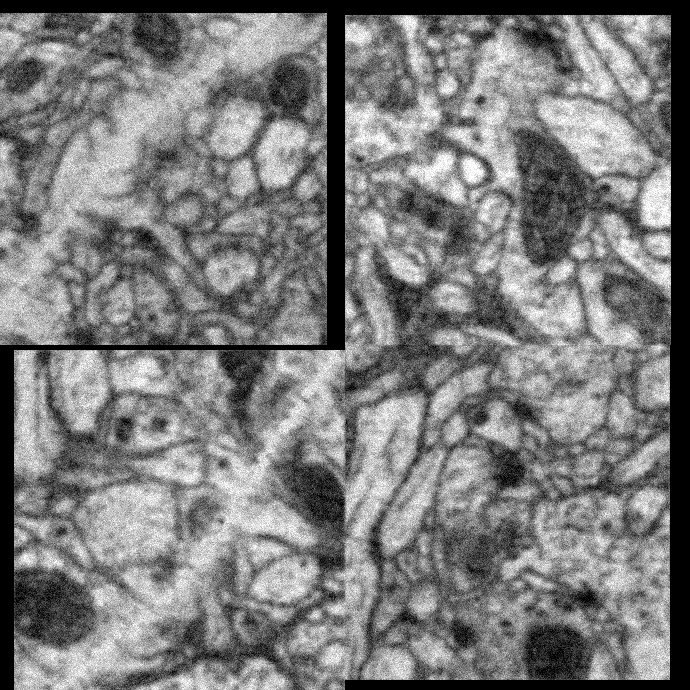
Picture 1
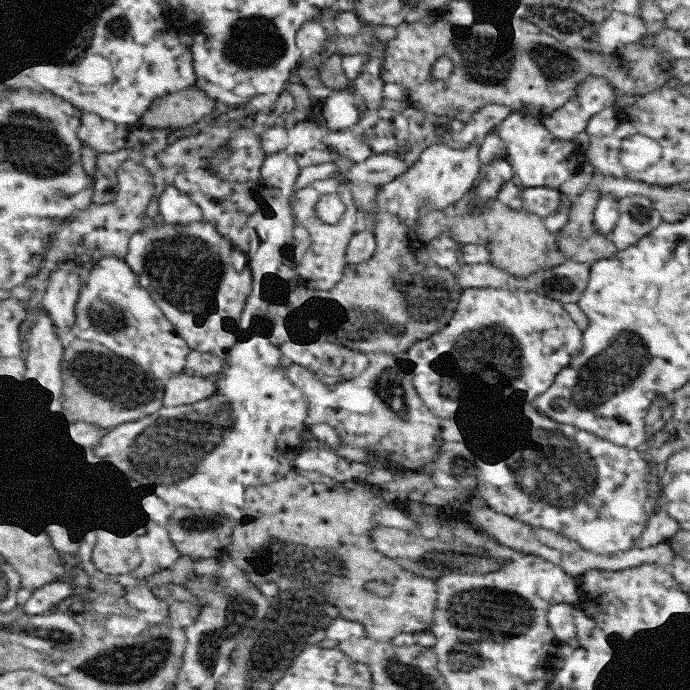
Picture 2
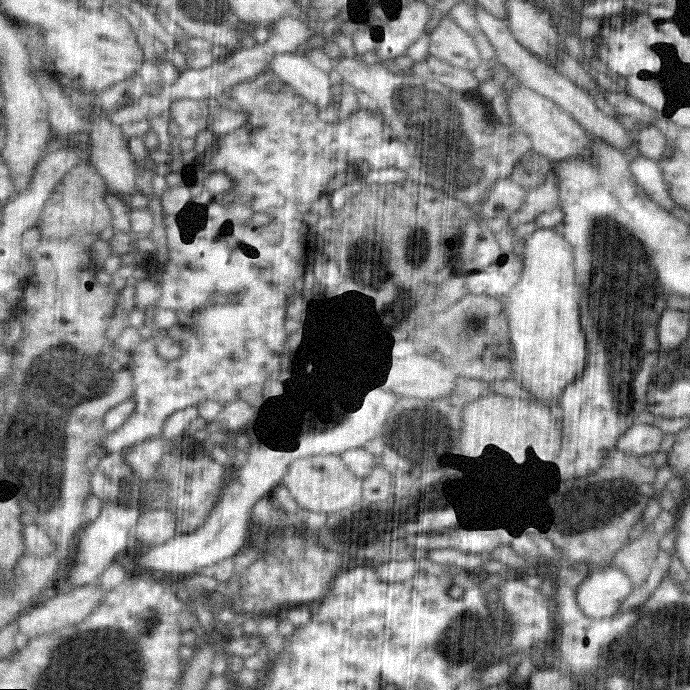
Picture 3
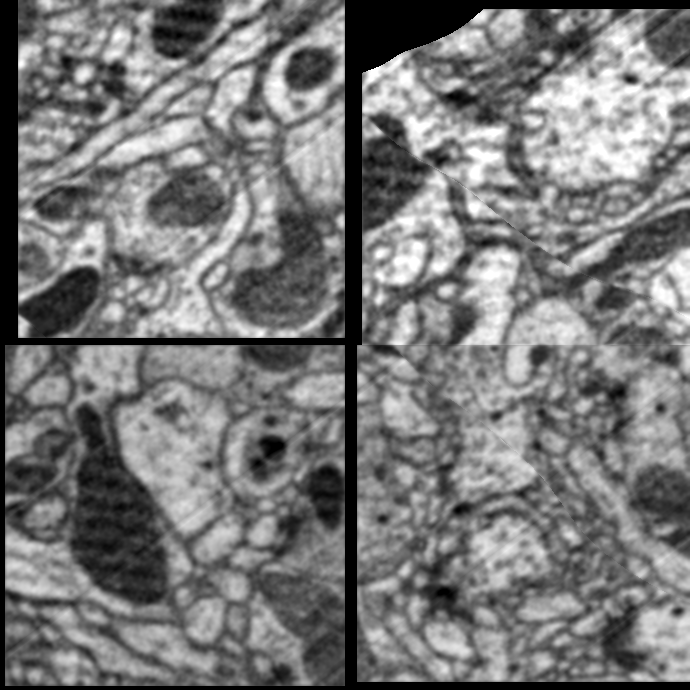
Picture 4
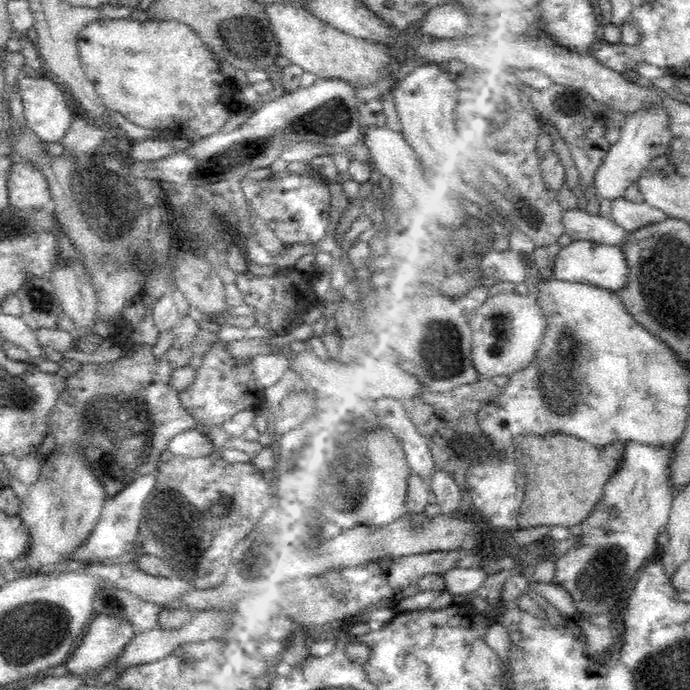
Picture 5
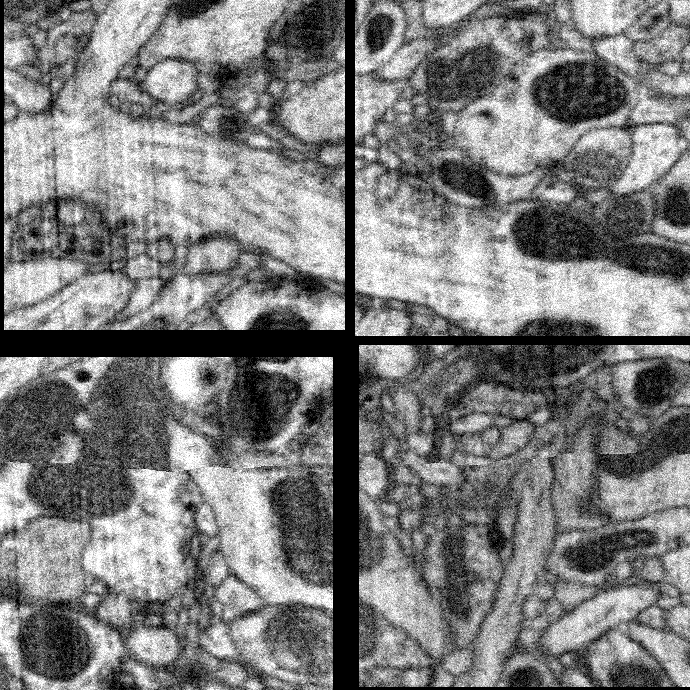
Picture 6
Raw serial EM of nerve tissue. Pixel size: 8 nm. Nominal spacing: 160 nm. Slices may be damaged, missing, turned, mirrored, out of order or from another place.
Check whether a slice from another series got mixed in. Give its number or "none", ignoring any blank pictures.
2

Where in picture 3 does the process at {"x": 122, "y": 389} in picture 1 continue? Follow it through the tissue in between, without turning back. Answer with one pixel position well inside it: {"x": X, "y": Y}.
{"x": 496, "y": 280}

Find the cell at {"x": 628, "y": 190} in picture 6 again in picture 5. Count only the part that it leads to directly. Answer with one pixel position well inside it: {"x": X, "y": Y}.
{"x": 46, "y": 109}

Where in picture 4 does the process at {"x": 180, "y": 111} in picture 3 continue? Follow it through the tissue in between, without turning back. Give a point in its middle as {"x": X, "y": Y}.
{"x": 565, "y": 603}

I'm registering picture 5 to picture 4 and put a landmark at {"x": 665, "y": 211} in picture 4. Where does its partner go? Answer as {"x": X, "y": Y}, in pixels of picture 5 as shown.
{"x": 394, "y": 556}

